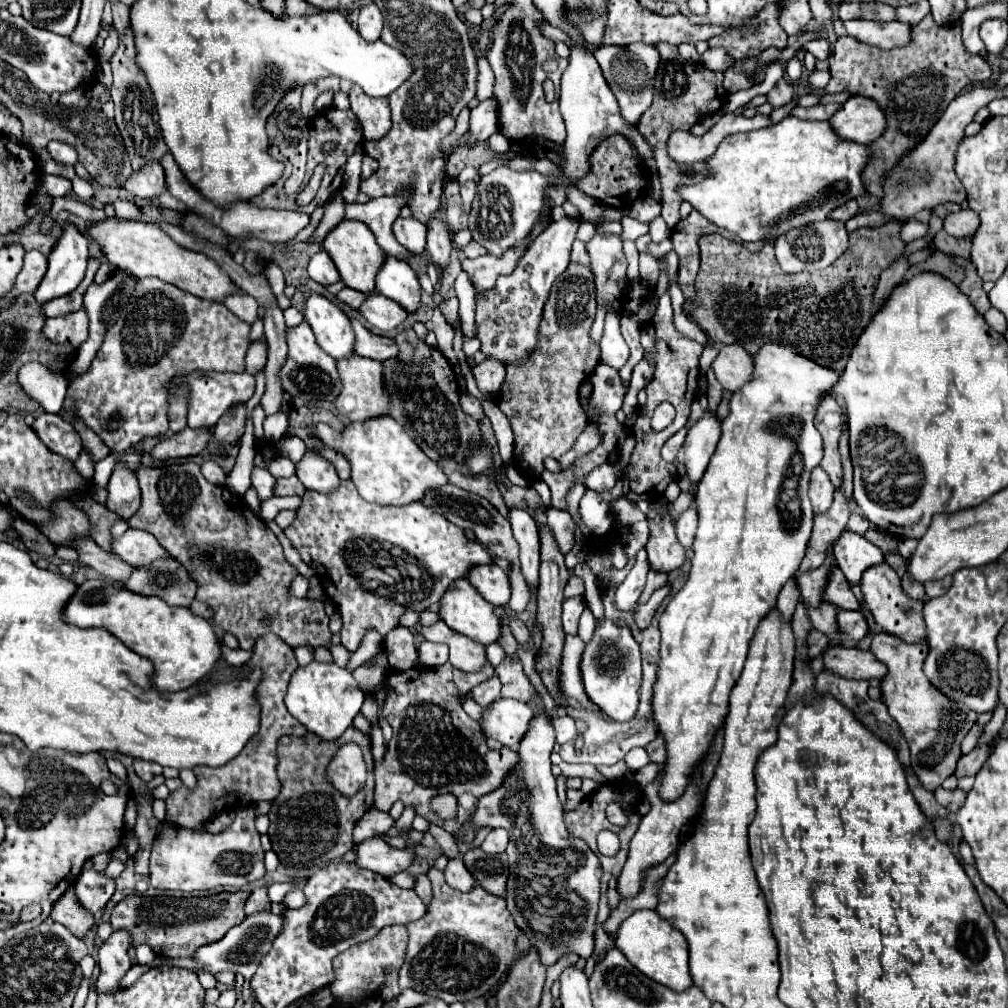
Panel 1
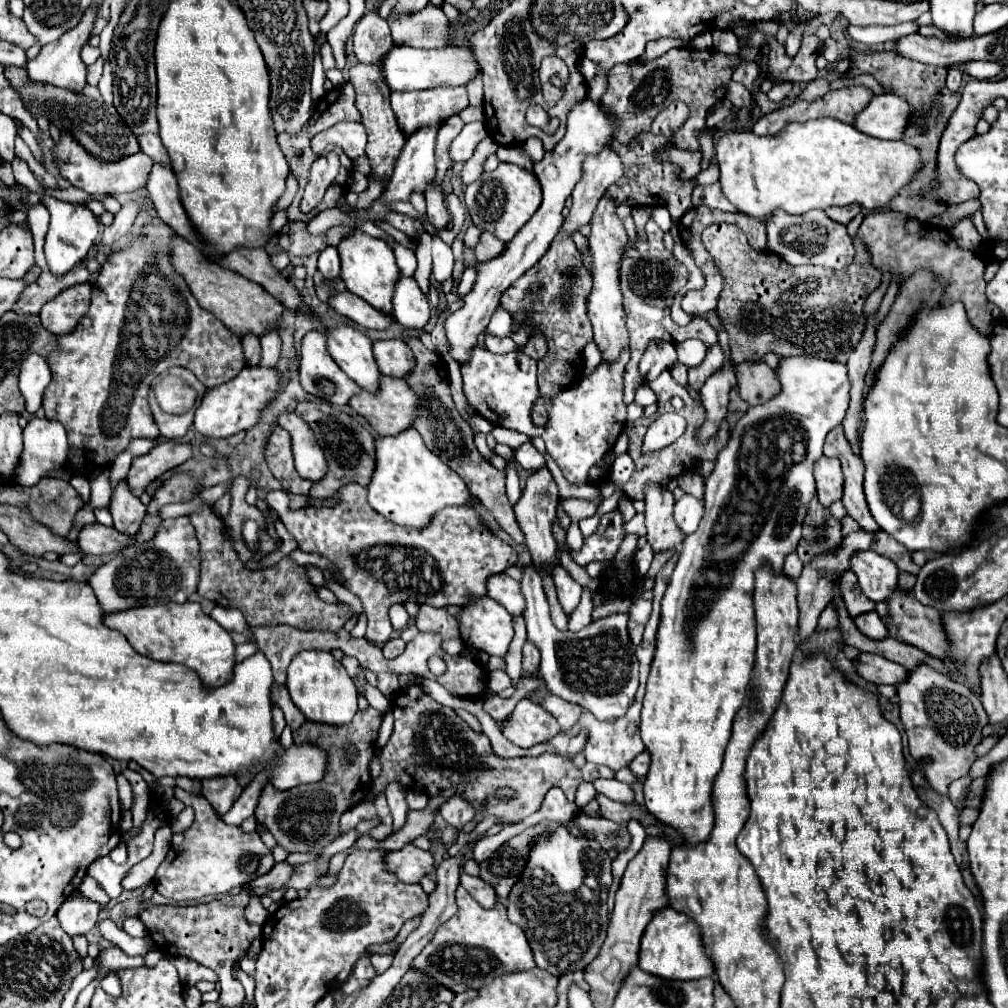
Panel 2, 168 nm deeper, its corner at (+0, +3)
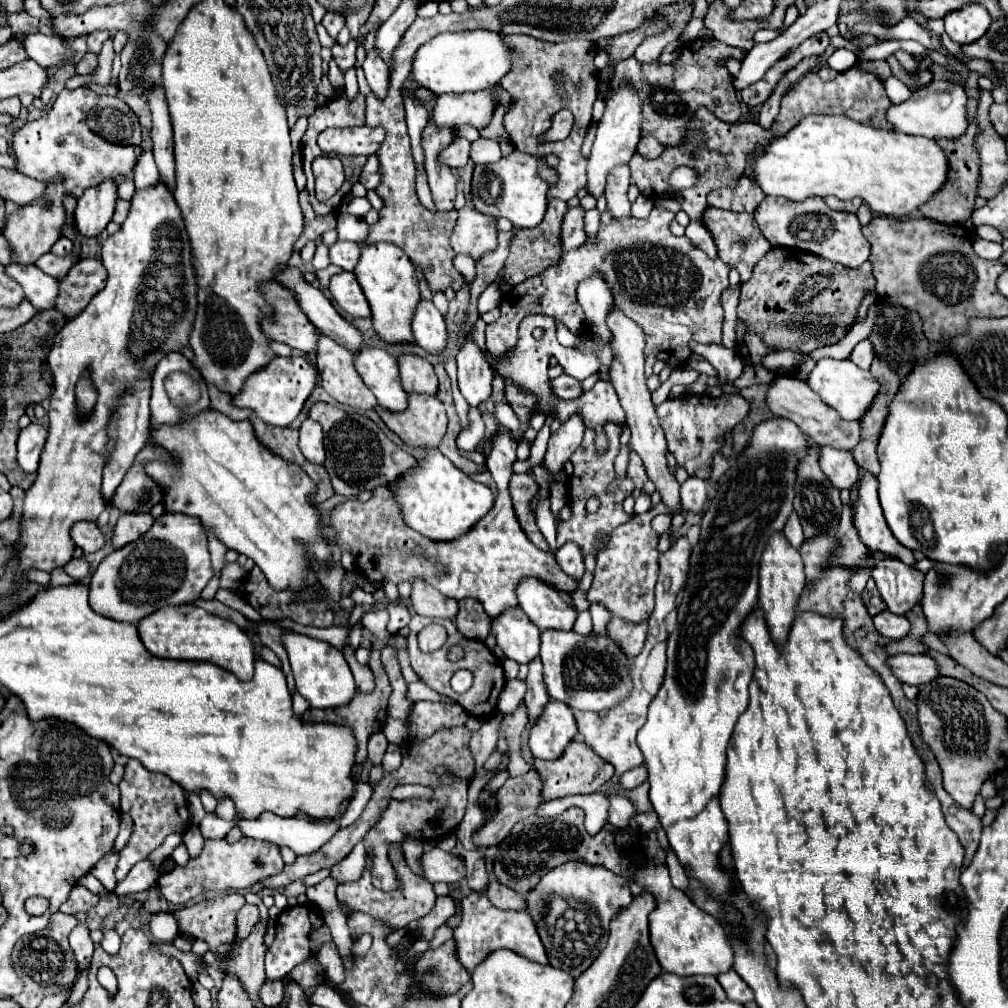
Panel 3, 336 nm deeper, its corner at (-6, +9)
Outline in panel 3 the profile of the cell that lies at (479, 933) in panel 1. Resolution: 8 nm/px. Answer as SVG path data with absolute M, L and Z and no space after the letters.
M470 893L462 901L462 923L454 931L454 939L458 943L458 959L472 973L474 967L484 961L492 951L506 947L514 953L536 961L540 965L548 965L548 957L544 945L536 933L536 925L528 911L502 911L490 903L490 899L482 893Z

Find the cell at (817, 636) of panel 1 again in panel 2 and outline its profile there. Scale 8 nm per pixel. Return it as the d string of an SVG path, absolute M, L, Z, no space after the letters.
M828 605L828 607L822 611L816 629L818 629L818 631L826 631L826 629L836 627L836 625L838 625L838 619L836 619L836 615L834 615L834 605Z

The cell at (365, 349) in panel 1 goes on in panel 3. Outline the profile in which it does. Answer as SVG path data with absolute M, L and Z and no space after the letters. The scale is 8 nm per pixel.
M404 355L398 361L402 387L406 393L420 393L420 395L436 395L438 389L438 377L434 373L434 367L420 357Z

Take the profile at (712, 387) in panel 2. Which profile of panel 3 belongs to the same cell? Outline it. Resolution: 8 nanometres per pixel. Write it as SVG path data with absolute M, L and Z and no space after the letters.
M696 345L694 349L718 371L720 381L734 381L736 377L740 377L742 359L734 349L726 349L724 345Z

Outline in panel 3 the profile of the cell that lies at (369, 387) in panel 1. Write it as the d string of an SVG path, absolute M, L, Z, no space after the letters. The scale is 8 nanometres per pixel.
M410 393L408 409L404 413L390 413L382 407L376 407L376 411L386 427L414 449L438 447L446 433L448 417L444 405L436 397Z

